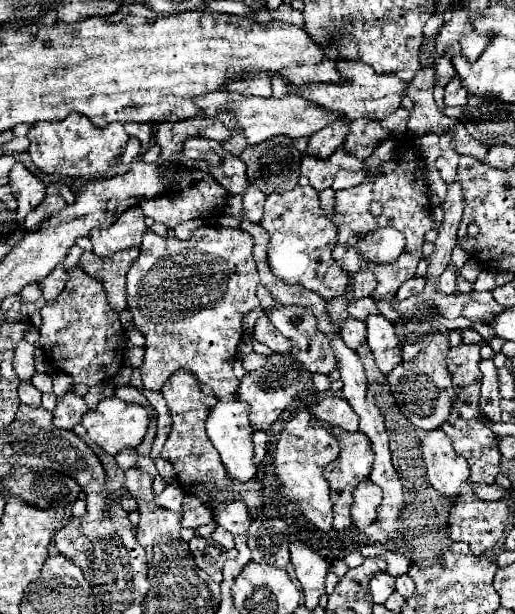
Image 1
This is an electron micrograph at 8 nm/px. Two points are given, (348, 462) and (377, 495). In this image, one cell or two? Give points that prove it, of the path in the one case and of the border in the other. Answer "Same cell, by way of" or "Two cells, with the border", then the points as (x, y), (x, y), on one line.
Two cells, with the border (353, 530), (354, 522), (351, 516), (351, 508), (354, 504), (354, 491), (356, 491), (357, 486), (363, 480), (368, 479)

